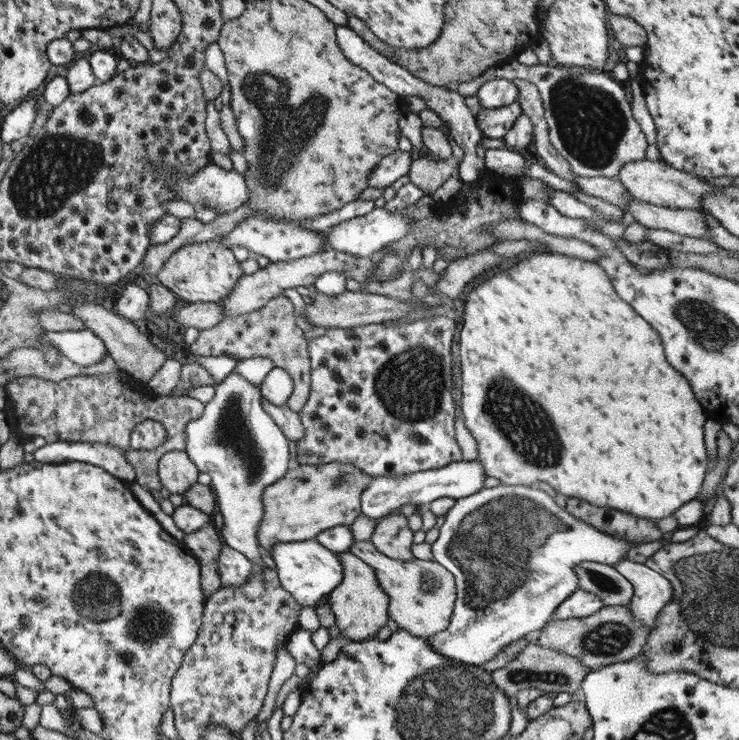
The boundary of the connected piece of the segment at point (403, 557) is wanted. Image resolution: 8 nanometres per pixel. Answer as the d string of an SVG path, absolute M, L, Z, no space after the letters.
M400 508L393 510L389 515L378 520L371 538L372 544L378 551L394 560L409 561L415 557L411 551L413 531L408 527L408 519L406 518L407 516L400 513Z

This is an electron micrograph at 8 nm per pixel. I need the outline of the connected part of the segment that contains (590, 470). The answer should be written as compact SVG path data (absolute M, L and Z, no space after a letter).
M530 252L525 256L525 259L520 260L518 264L514 264L507 270L496 272L494 276L482 280L478 286L474 286L470 290L470 294L466 294L464 298L466 301L464 308L464 326L460 330L460 357L462 358L462 396L461 411L465 418L466 430L472 434L472 438L476 440L476 447L478 449L478 460L483 464L485 473L492 478L498 478L504 485L522 485L522 486L537 486L540 482L547 482L558 493L565 494L568 498L576 497L582 498L590 504L596 504L596 506L610 506L610 508L616 508L616 510L622 510L622 512L632 512L634 516L640 518L647 518L653 521L657 521L660 518L666 518L666 516L672 516L676 509L679 509L682 505L685 505L690 500L698 498L698 494L701 492L702 482L704 482L704 476L709 470L708 456L705 446L705 427L710 424L710 420L707 416L707 412L700 406L700 403L694 398L692 390L690 390L690 384L684 376L680 376L678 370L670 368L670 364L666 362L666 356L664 356L664 350L662 350L662 342L660 342L660 336L658 332L644 320L640 318L616 292L614 292L613 284L607 272L595 261L583 261L582 259L575 259L566 255L559 255L552 252Z

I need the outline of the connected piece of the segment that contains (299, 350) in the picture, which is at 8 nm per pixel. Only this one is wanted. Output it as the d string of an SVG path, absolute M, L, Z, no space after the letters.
M283 295L272 298L264 307L238 317L226 317L214 328L200 331L198 339L190 346L194 355L200 357L228 356L240 361L246 358L268 358L276 368L282 368L293 380L293 393L288 405L299 413L304 408L310 392L310 358L308 341L295 322L294 306Z

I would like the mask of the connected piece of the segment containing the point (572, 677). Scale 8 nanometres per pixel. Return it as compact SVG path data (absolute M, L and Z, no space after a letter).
M538 642L528 643L504 667L491 672L494 684L504 691L506 697L514 696L519 690L533 688L542 694L555 695L559 692L573 693L580 688L585 676L592 668L584 666L579 658L568 656L563 652L556 652L551 648L544 648Z

